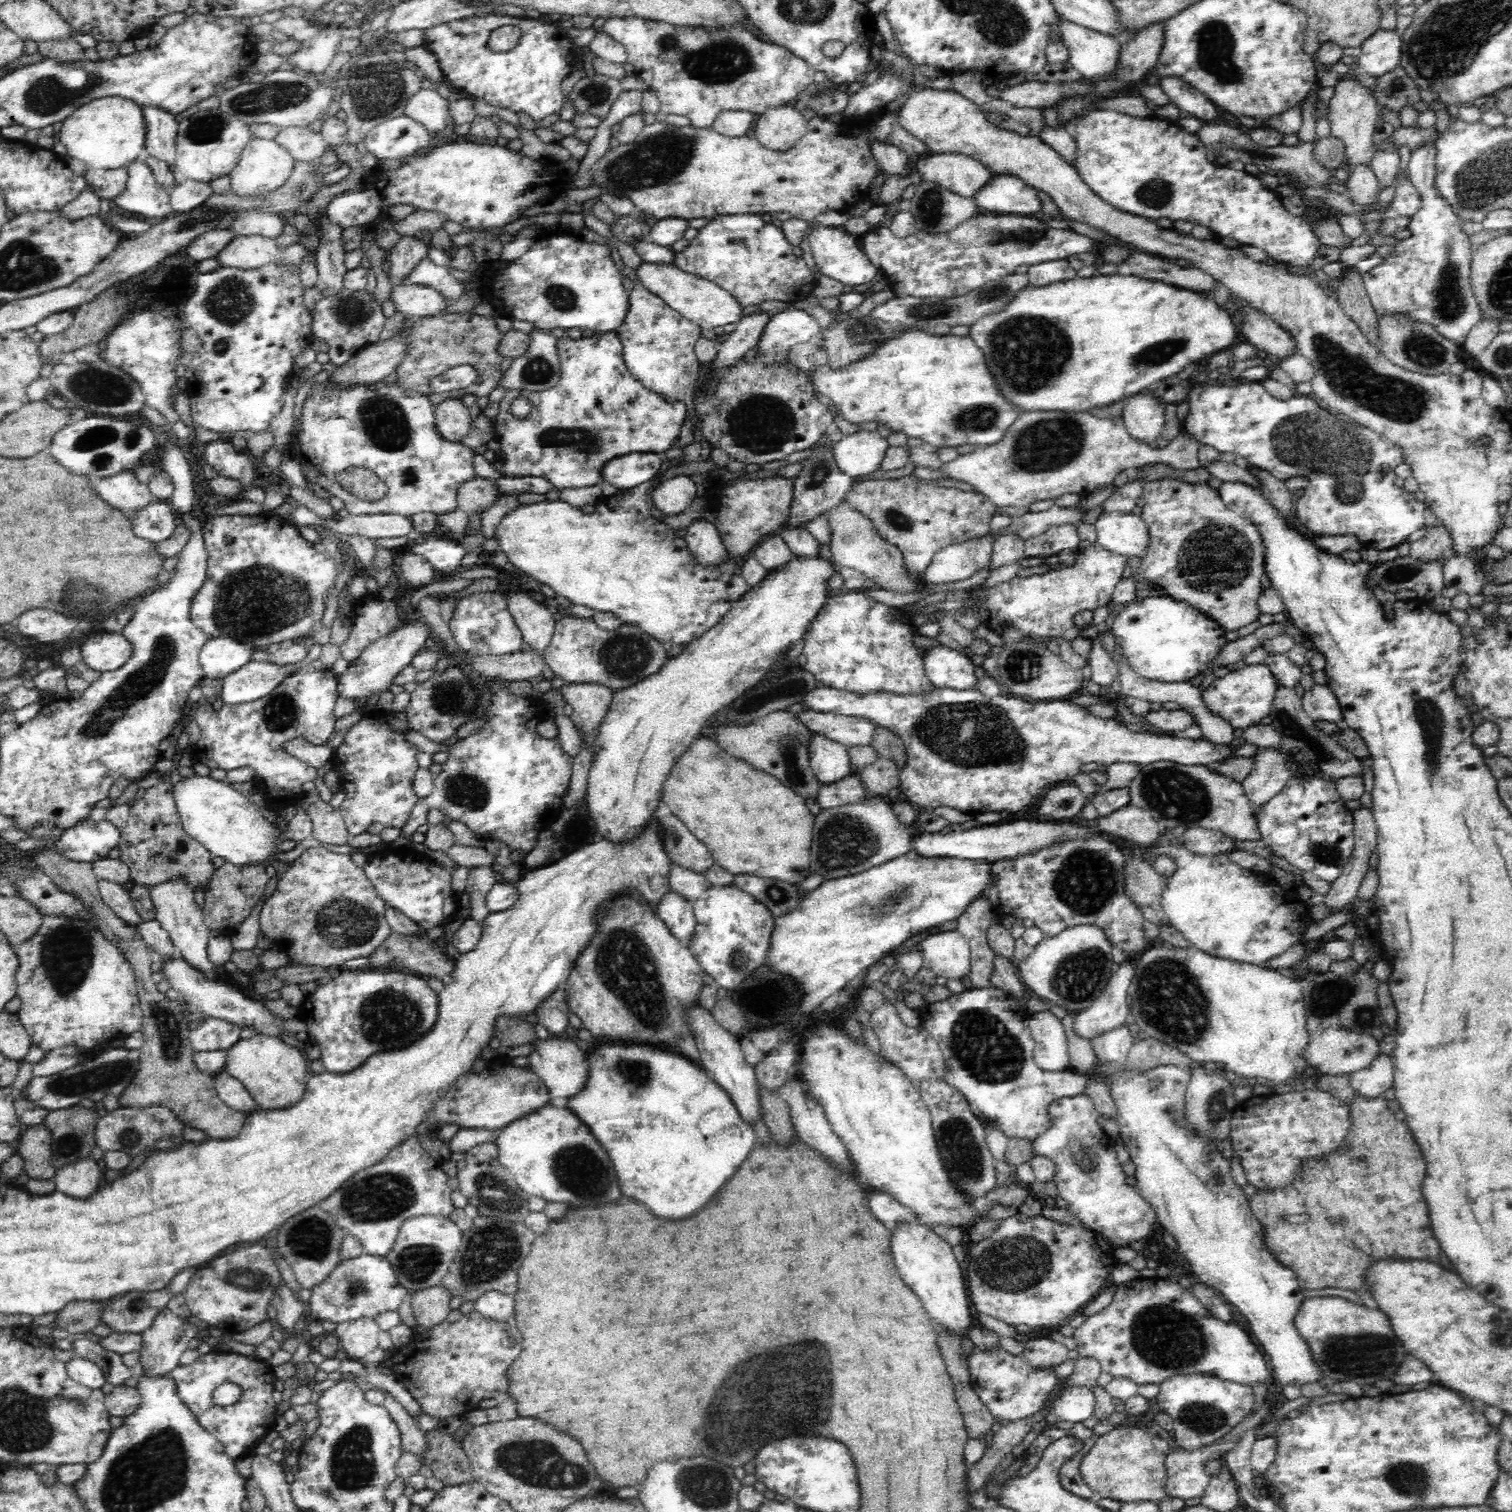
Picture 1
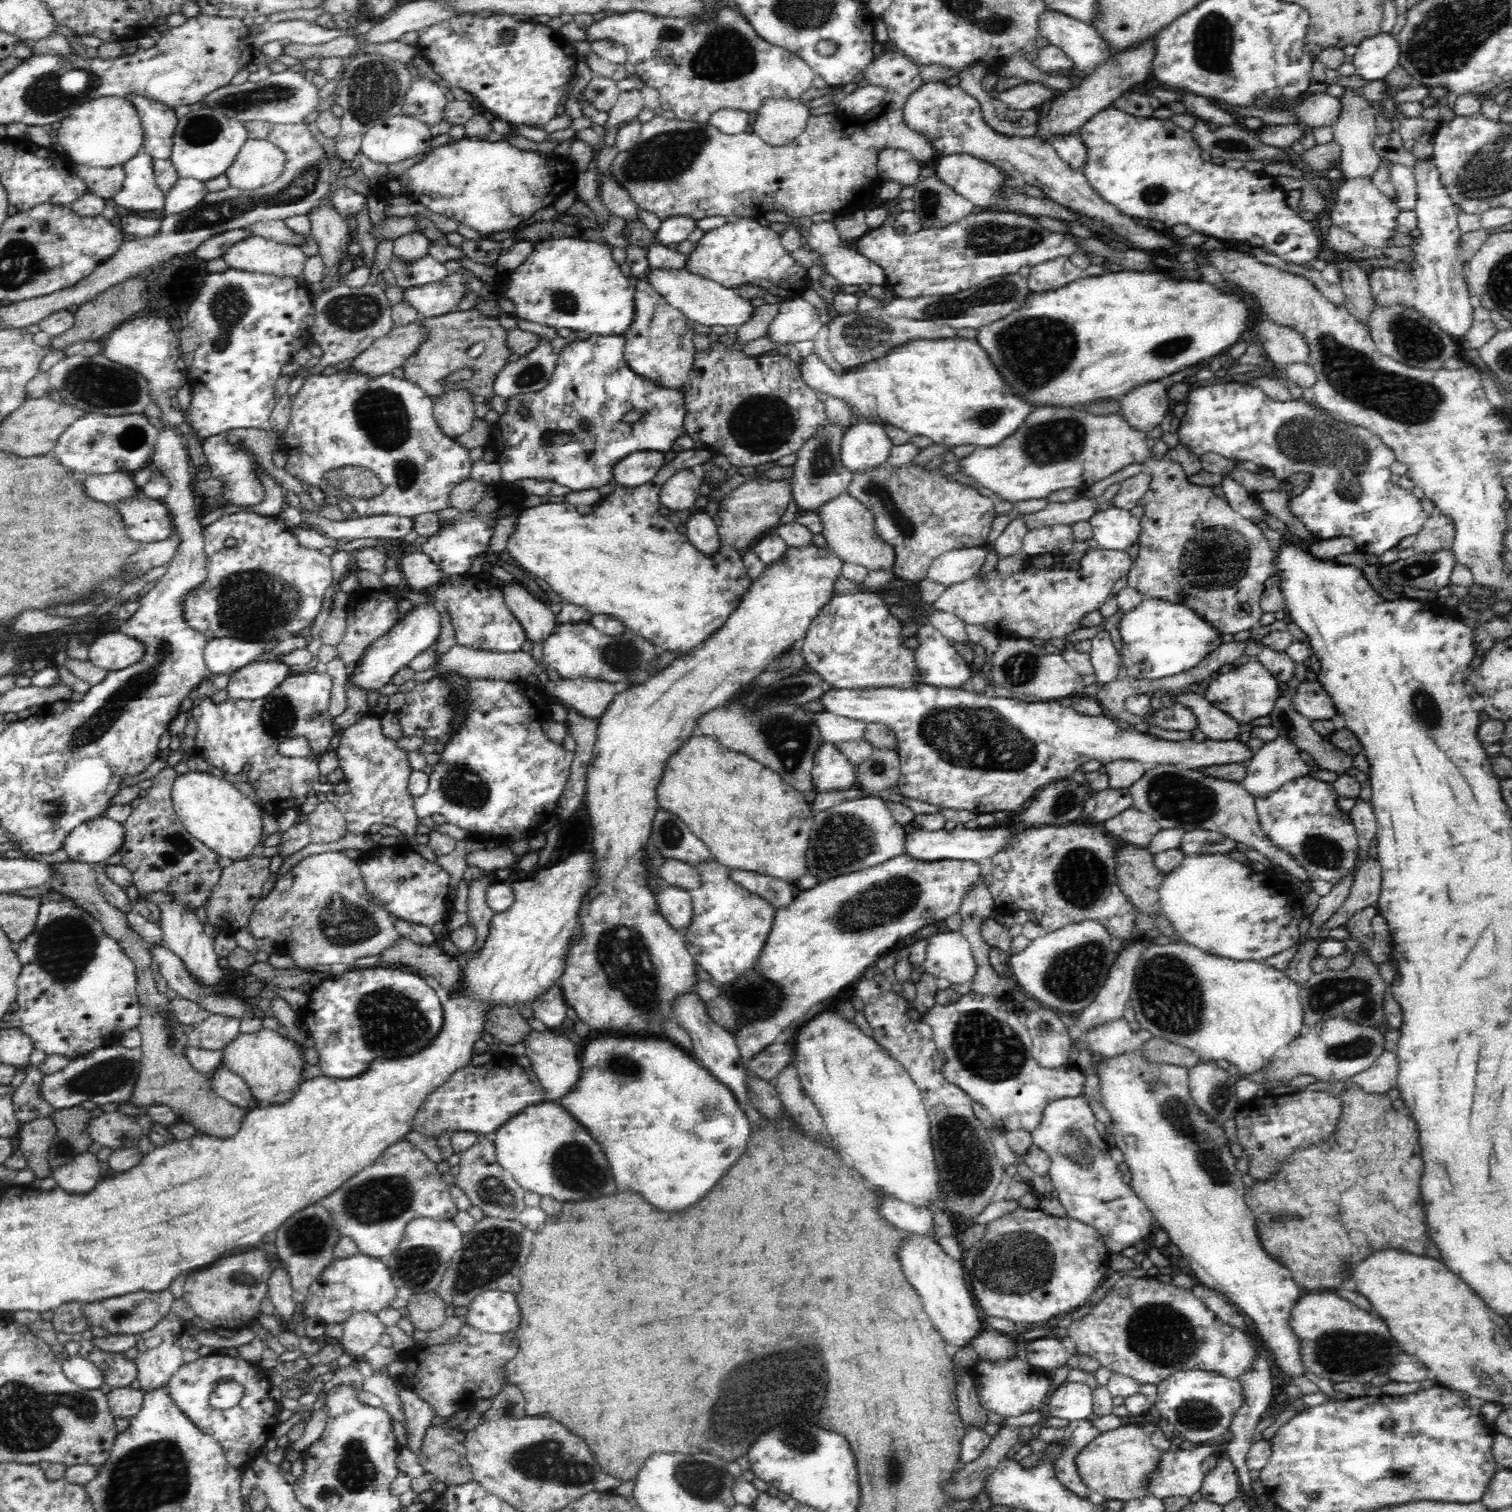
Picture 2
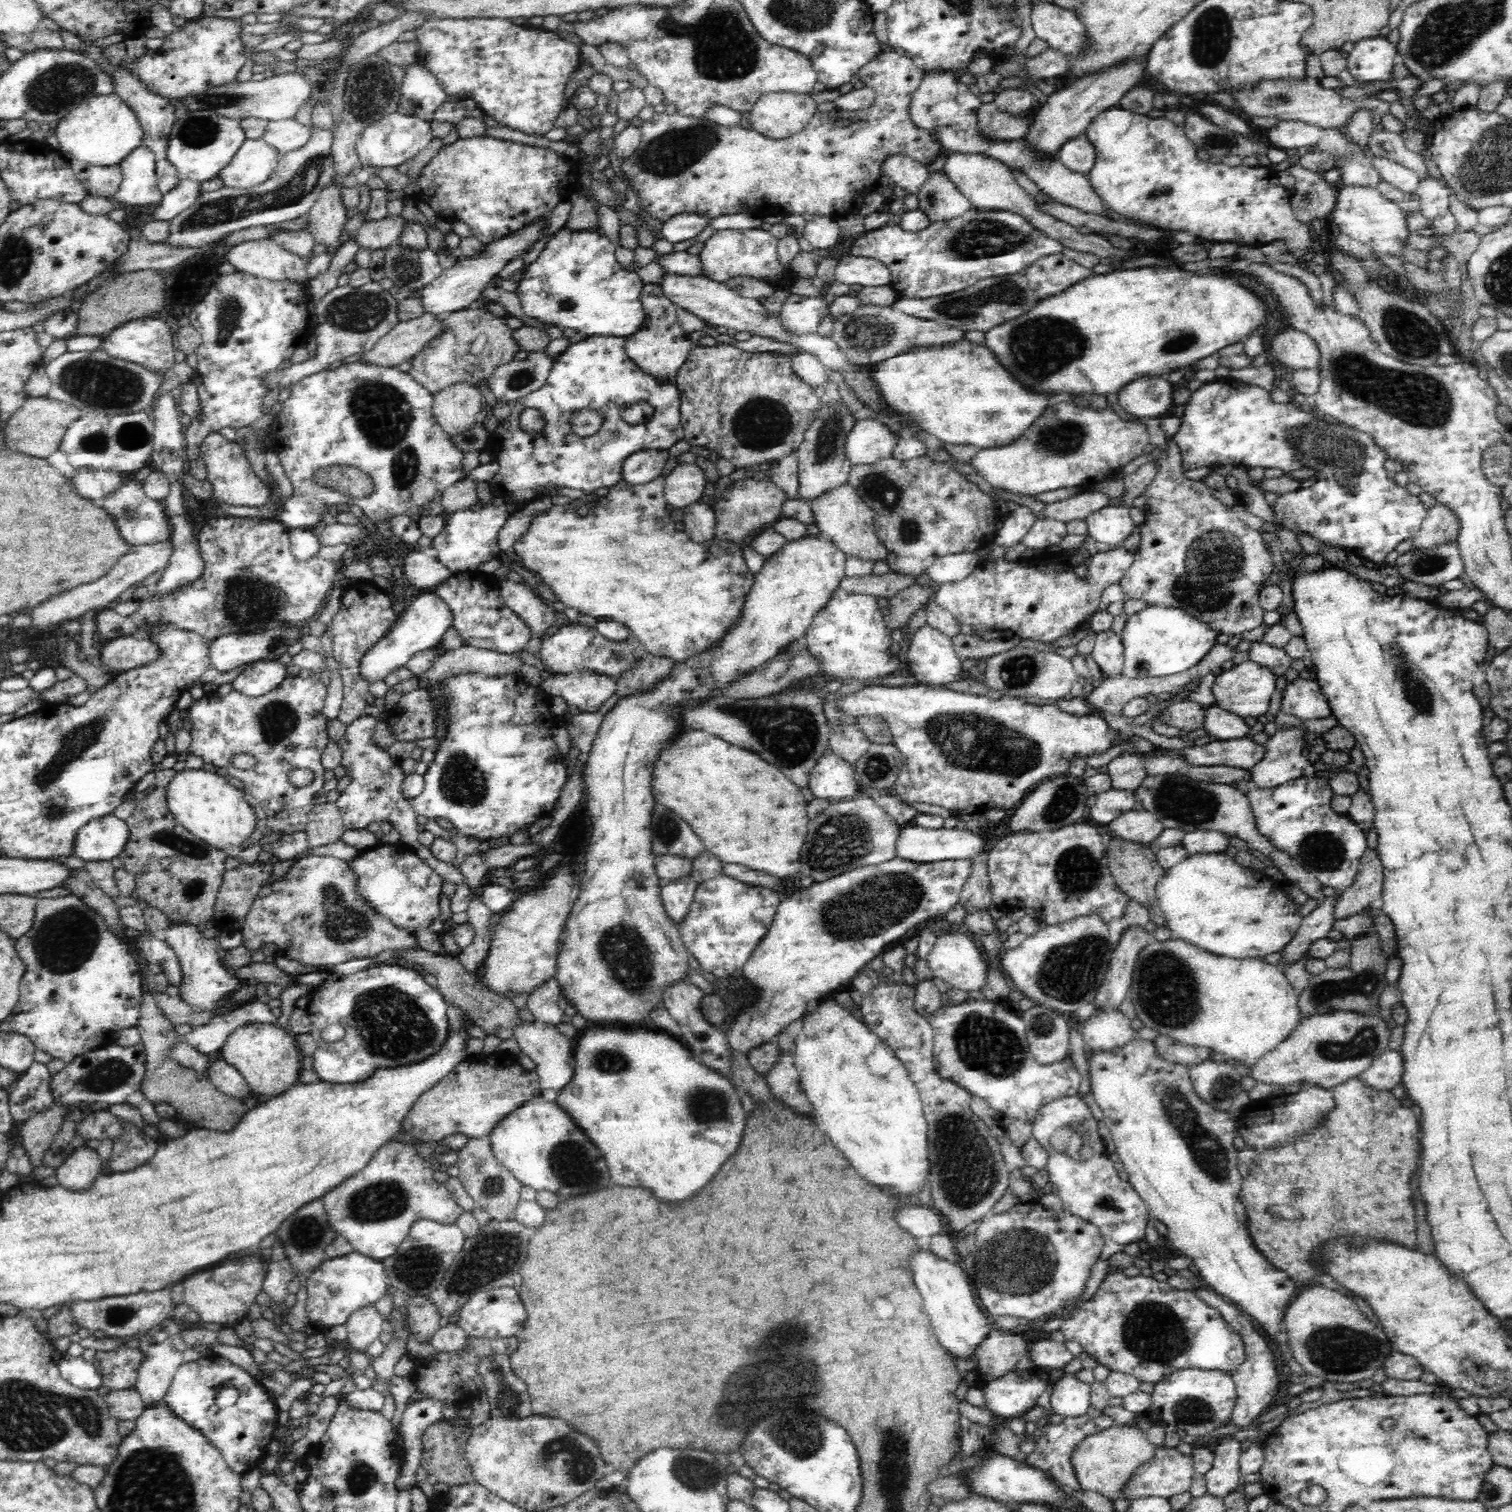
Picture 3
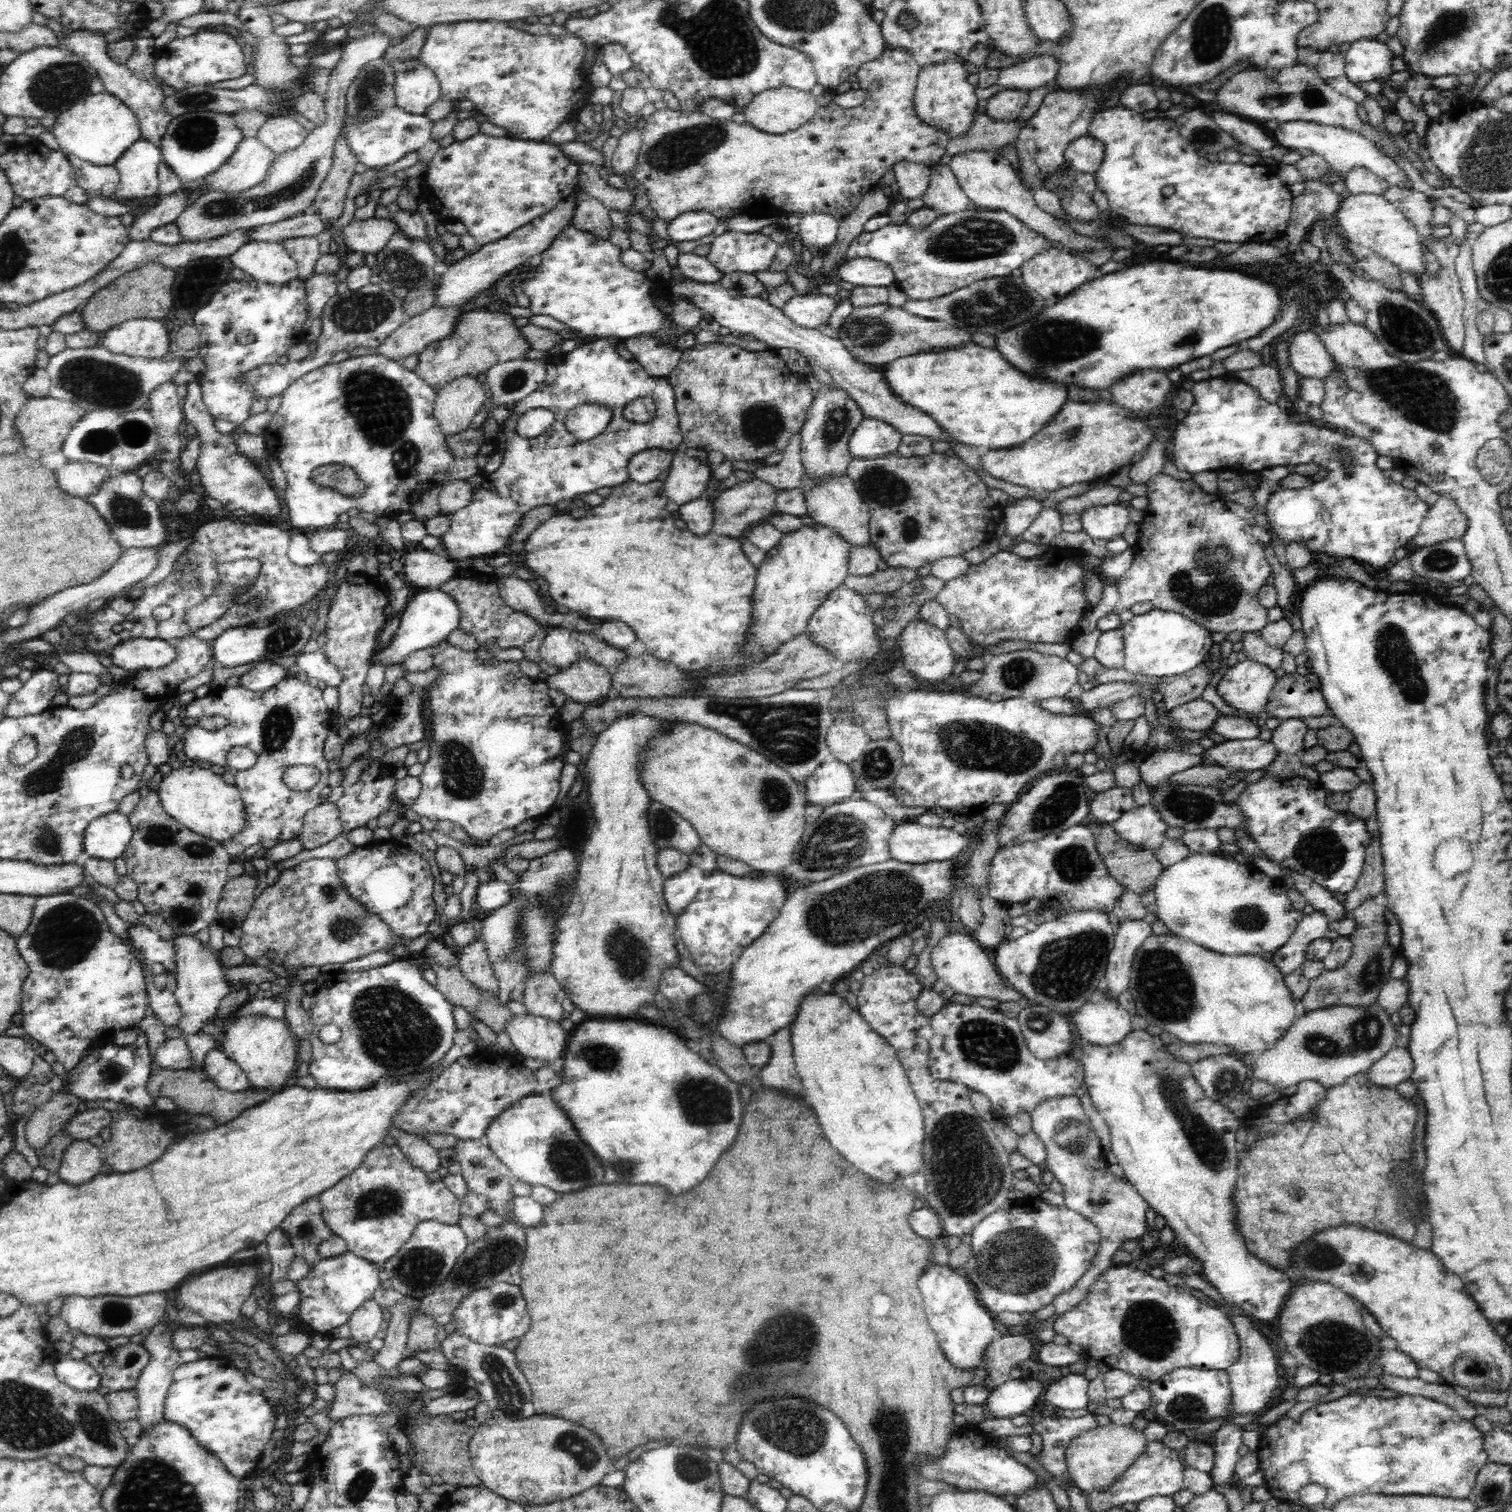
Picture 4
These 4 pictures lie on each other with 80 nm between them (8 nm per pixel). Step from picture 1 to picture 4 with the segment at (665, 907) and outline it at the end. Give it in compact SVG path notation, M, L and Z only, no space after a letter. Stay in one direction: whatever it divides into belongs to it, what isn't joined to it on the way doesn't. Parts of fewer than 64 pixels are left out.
M688 866L682 872L676 872L664 879L663 895L670 909L676 917L686 910L701 889L701 883L707 875L695 866Z

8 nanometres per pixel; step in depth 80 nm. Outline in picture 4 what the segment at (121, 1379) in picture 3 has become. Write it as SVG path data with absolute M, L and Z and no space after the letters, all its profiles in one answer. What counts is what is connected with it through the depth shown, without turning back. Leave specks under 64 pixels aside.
M129 1342L106 1352L87 1354L84 1360L101 1376L102 1386L117 1391L133 1388L150 1357L142 1344Z

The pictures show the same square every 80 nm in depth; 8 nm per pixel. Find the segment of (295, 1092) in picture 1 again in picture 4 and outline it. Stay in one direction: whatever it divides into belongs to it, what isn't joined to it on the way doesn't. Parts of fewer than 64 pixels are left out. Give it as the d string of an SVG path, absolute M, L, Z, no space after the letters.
M246 1015L223 1027L220 1046L227 1057L244 1071L250 1088L278 1092L288 1084L298 1057L298 1041L283 1019Z

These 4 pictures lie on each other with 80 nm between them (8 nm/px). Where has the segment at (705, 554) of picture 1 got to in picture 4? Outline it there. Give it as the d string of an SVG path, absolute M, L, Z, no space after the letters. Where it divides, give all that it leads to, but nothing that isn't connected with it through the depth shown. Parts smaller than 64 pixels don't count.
M706 494L684 502L679 506L680 518L686 523L687 530L694 535L709 534L714 524L713 503Z

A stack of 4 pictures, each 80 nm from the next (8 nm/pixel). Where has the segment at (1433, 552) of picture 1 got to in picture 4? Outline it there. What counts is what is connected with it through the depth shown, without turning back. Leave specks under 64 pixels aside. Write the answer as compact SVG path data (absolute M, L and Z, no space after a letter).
M1442 495L1427 510L1414 542L1426 547L1448 540L1461 540L1469 529L1470 519L1458 508L1449 495Z

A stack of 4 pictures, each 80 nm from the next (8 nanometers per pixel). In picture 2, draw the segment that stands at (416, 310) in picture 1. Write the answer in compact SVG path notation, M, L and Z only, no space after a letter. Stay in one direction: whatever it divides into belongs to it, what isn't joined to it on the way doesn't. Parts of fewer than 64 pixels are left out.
M460 268L448 274L446 280L405 288L402 300L417 310L420 319L448 314L457 310L458 302L469 290L462 280L462 274L467 273L471 272Z

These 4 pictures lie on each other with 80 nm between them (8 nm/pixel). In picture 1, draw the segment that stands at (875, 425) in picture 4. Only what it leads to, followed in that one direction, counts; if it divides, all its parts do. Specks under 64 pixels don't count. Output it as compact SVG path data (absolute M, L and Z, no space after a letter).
M860 430L835 442L833 457L842 472L857 477L877 470L889 448L886 435L878 437L874 432Z

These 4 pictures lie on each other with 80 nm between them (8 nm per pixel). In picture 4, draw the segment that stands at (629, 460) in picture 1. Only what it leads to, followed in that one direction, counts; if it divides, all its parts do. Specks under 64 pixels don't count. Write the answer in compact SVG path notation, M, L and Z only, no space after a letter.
M650 448L634 454L629 462L629 479L646 484L658 478L660 472L669 469L673 451L664 448Z

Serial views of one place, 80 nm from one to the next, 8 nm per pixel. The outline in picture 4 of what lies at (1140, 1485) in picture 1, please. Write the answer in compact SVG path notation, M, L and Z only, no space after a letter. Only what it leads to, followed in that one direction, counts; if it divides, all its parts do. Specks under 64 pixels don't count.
M1110 1422L1106 1426L1096 1426L1092 1430L1080 1434L1078 1438L1074 1438L1070 1442L1070 1446L1066 1448L1066 1468L1071 1476L1071 1480L1075 1483L1078 1489L1088 1494L1093 1491L1104 1491L1108 1489L1111 1484L1116 1483L1127 1470L1128 1466L1134 1464L1134 1460L1146 1450L1149 1440L1143 1431L1138 1431L1129 1425L1118 1425Z

